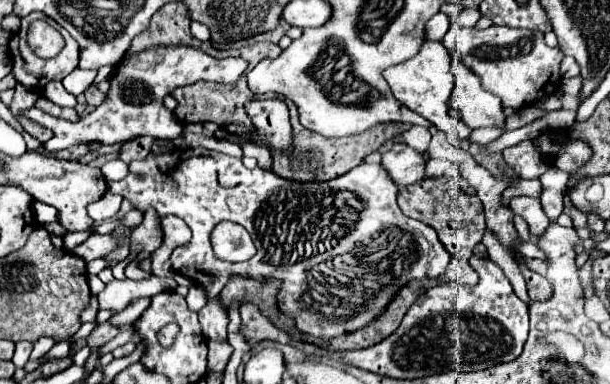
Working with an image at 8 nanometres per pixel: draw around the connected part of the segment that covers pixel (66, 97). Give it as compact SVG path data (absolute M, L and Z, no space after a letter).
M47 83L43 87L43 95L61 107L75 107L77 105L77 97L69 91L65 91L65 87L61 83Z

